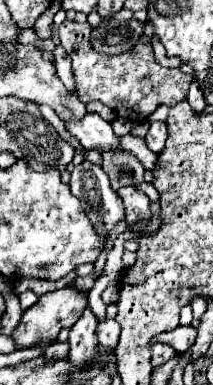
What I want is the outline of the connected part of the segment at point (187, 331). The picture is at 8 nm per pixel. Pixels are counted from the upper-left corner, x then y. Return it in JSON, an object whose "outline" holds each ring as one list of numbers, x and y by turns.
{"outline":[[177,326,175,330,161,332,155,338,151,338,149,346,157,344,157,342,165,342,169,346,177,346,177,352,183,354,183,352,187,352,191,348,191,344,195,342,195,336,197,336,197,330,193,326]]}

